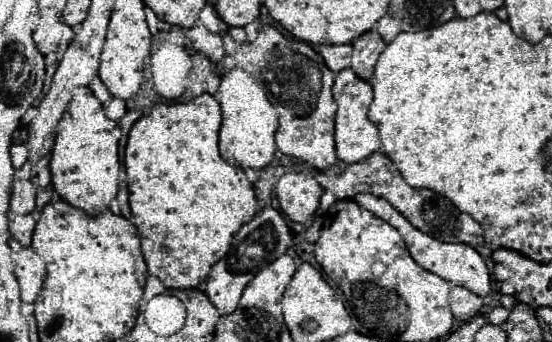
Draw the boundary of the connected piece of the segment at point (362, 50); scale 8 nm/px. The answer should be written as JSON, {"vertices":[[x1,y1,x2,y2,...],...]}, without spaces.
{"vertices":[[370,30,370,32,364,32,360,38,356,38,352,48,354,48,352,70,358,74,358,78,370,82,374,76,376,60,380,56,380,52,384,50,384,42,380,40,380,36,374,30]]}

